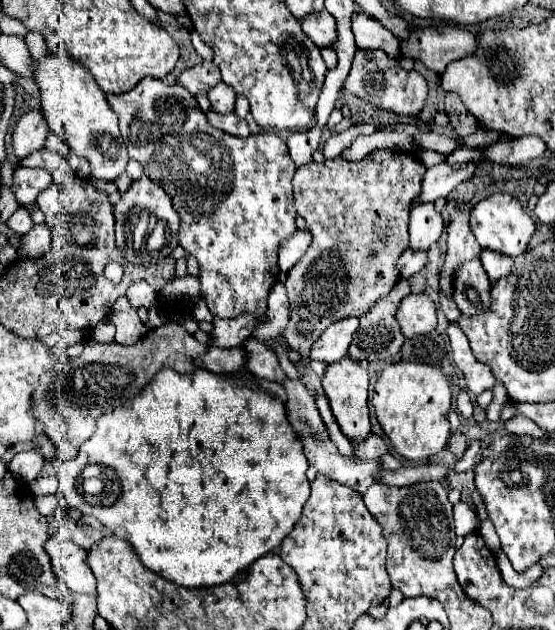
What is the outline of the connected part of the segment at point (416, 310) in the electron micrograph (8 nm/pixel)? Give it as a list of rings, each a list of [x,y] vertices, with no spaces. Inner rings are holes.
[[[409,294],[397,310],[397,322],[405,338],[429,334],[437,326],[435,304],[427,294]]]

